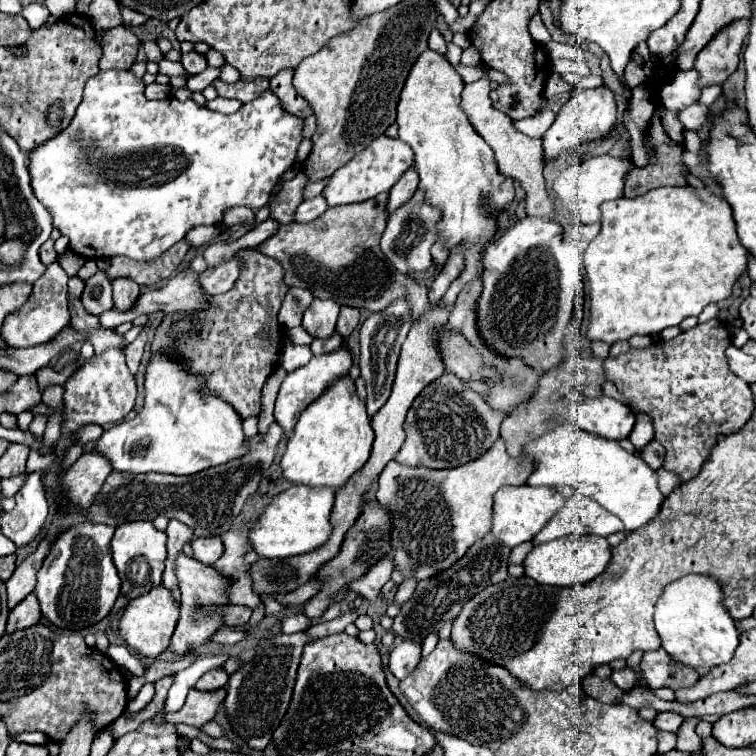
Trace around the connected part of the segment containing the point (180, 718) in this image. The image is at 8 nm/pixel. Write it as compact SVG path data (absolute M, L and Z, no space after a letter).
M227 688L213 690L213 692L201 692L201 690L191 690L185 701L185 706L175 712L167 714L165 720L171 724L184 723L187 725L201 727L205 722L213 720L219 704L225 700Z

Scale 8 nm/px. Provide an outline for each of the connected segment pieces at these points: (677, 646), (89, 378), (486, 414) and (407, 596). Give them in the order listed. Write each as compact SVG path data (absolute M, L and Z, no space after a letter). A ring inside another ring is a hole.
M689 574L675 584L665 586L655 604L655 630L661 636L661 646L681 664L705 672L725 664L739 644L739 632L723 604L721 584L711 576Z
M109 348L103 352L103 356L93 356L89 362L85 362L67 382L65 382L65 396L63 396L63 406L65 406L65 426L63 434L59 438L57 446L57 456L63 456L65 448L71 446L71 434L81 428L83 424L109 424L109 422L119 422L123 420L129 410L135 404L137 396L137 386L135 380L131 378L127 366L125 366L125 356L121 350Z
M443 374L433 380L411 404L405 420L405 442L395 460L411 468L459 468L467 462L481 458L499 438L501 412L495 412L473 390L465 388L453 374Z
M405 580L405 582L399 584L397 594L395 594L395 602L397 602L399 606L403 606L405 602L411 600L411 596L413 596L413 592L415 592L415 584L417 584L415 580Z

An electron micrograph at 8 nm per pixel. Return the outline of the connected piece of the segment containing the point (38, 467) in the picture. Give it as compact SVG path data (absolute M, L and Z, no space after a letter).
M30 449L25 473L30 473L33 471L44 472L56 462L56 459L57 458L53 453L43 456L37 452L37 450Z

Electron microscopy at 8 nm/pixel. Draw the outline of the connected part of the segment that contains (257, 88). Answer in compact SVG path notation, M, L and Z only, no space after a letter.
M217 78L217 80L213 80L213 86L215 86L217 94L223 98L237 98L241 102L249 102L255 96L259 96L261 90L269 88L269 78L255 78L251 82L241 80L241 82L233 82L233 84L227 84L221 78Z

